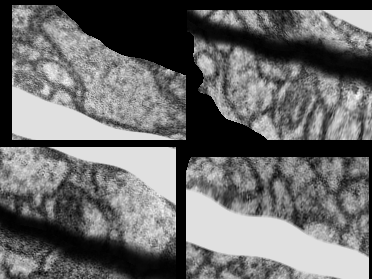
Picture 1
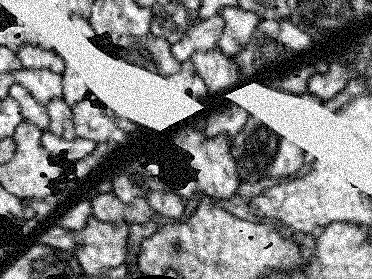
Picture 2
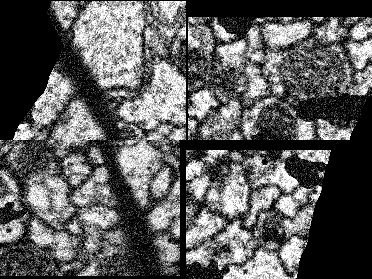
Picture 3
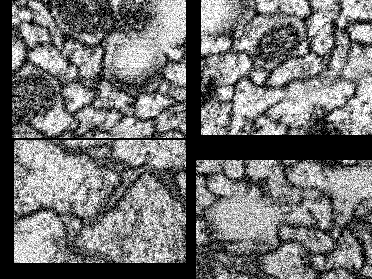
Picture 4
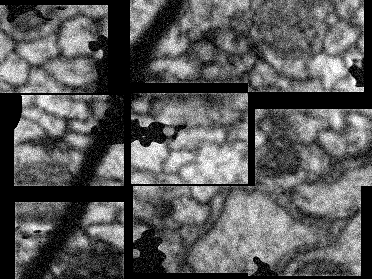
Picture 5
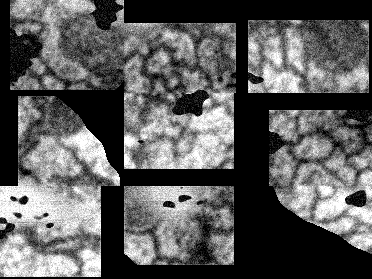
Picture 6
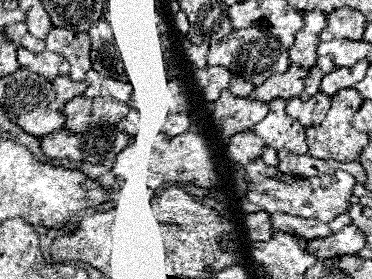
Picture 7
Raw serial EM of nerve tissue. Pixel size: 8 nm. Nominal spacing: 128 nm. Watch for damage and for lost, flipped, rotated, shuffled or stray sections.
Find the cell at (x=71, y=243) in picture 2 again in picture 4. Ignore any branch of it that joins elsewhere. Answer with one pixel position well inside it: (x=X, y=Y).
(x=349, y=255)

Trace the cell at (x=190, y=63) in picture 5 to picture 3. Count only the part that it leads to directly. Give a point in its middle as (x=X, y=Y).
(x=198, y=187)

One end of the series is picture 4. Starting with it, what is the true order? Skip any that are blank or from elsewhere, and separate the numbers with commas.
4, 7, 2, 1, 3, 5, 6

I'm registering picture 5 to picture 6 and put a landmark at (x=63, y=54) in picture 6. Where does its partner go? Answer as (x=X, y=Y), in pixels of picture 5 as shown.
(x=70, y=157)

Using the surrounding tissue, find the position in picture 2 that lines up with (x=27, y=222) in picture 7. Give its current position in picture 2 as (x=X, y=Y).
(x=317, y=228)

